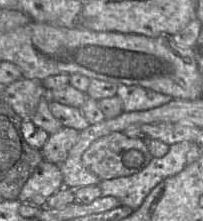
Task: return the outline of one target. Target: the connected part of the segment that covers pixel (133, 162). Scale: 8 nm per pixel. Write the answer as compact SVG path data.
M113 132L89 146L82 155L82 164L102 181L136 174L152 159L144 140Z

